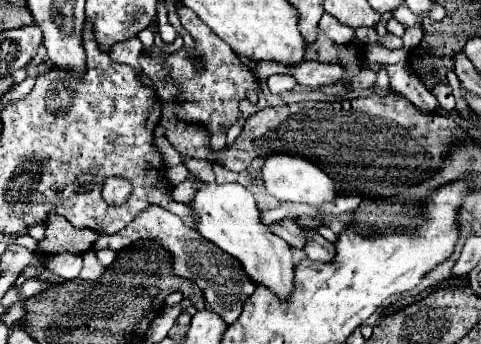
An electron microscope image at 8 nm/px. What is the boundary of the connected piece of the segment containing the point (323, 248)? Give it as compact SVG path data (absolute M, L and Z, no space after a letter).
M306 229L304 231L304 253L312 259L312 261L332 261L332 243L326 241L324 237L320 237L314 229Z

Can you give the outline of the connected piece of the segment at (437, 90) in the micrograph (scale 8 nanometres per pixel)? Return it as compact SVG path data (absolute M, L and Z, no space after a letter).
M442 81L434 83L432 95L438 99L438 103L440 103L442 109L446 109L446 111L452 111L454 109L454 95L452 95L452 87L450 85L446 85Z

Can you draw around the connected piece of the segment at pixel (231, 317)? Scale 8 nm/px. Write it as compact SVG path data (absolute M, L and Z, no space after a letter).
M148 205L122 231L118 231L114 235L98 233L98 239L96 239L92 249L94 251L98 251L98 249L120 251L120 249L124 249L124 247L128 247L128 245L132 245L132 243L136 243L140 239L156 239L162 247L166 247L174 257L174 273L192 279L202 289L208 307L212 307L212 311L216 311L218 315L224 315L224 321L228 325L234 323L240 317L242 305L254 293L256 283L246 275L244 267L232 255L224 253L220 247L216 247L214 243L204 239L198 231L188 227L180 217L172 215L164 207Z

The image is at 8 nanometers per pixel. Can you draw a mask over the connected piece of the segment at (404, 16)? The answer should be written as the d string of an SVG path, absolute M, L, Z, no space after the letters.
M400 5L396 11L394 11L394 17L406 25L406 27L422 27L422 23L418 23L418 17L406 7L406 5Z

